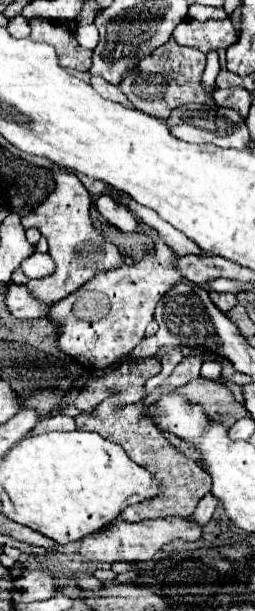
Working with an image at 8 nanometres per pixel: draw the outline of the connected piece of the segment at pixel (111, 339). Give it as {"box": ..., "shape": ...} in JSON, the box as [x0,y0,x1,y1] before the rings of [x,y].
{"box":[47,238,181,370],"shape":[[[161,238],[155,250],[147,254],[145,260],[95,274],[91,282],[83,284],[79,290],[67,298],[55,302],[47,312],[47,318],[57,326],[57,348],[79,360],[79,364],[107,370],[129,356],[129,352],[145,338],[145,328],[153,320],[153,310],[159,298],[177,282],[181,282],[179,272],[171,262],[179,258]]]}

